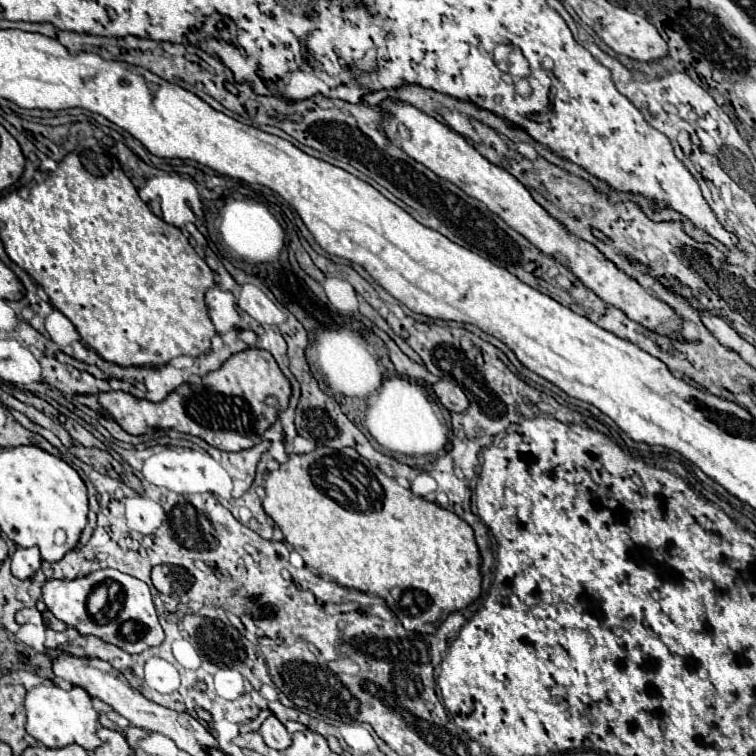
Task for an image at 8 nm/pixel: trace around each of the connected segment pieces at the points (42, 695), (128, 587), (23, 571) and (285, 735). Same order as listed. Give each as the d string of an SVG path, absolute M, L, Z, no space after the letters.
M43 682L27 692L25 708L29 736L33 736L47 748L65 748L69 744L79 744L81 748L91 752L101 746L101 740L97 738L99 714L93 710L93 700L83 688L73 686L71 690L63 690L51 682Z
M105 568L105 570L97 570L85 578L77 578L77 580L47 580L45 586L41 588L43 592L43 602L47 606L47 610L53 612L53 616L61 622L65 622L67 626L79 630L83 636L97 636L109 644L119 646L121 650L129 652L129 654L141 654L151 646L159 646L163 642L163 628L159 624L155 606L153 606L153 598L149 592L149 586L133 576L121 574L117 570Z
M17 548L11 558L11 572L19 580L31 578L41 568L41 556L37 548Z
M269 716L261 728L259 728L259 734L263 736L265 744L273 750L285 750L291 746L291 734L287 732L287 728L275 718L275 716Z

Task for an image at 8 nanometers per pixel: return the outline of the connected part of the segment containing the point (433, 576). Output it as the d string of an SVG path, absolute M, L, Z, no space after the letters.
M317 446L313 452L309 454L289 454L287 462L281 464L277 470L269 472L269 476L265 478L265 498L263 498L263 510L267 512L267 516L275 522L275 526L283 532L283 542L291 544L295 552L299 552L305 560L305 566L317 570L317 574L321 576L329 576L333 582L347 586L347 588L355 588L361 592L369 592L369 594L377 594L381 598L385 598L385 602L389 604L389 608L393 610L393 614L401 620L401 624L407 630L419 632L421 626L425 626L427 622L437 622L441 616L447 618L449 612L461 610L467 604L471 604L479 594L481 594L481 572L479 572L479 564L481 564L481 556L475 544L475 536L473 536L473 528L461 520L457 514L439 508L433 502L427 502L425 498L415 496L409 488L399 486L393 478L389 478L387 474L383 474L377 466L371 466L367 462L367 458L363 458L361 454L357 454L353 448L341 448L341 450L333 450L327 446Z

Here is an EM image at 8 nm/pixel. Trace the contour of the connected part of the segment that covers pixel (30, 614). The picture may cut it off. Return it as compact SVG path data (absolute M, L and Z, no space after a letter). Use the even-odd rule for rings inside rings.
M23 608L15 614L15 620L17 624L37 624L41 626L43 620L41 620L41 612L37 608Z

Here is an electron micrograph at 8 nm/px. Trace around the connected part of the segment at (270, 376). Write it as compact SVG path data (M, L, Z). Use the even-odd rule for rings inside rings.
M247 348L233 354L219 370L205 374L197 384L177 386L163 402L149 402L127 392L99 392L97 400L107 414L129 434L145 434L147 428L173 428L203 438L207 444L237 452L261 442L261 434L277 420L279 410L267 406L265 398L275 396L277 402L289 402L291 384L279 370L273 356L261 348Z

